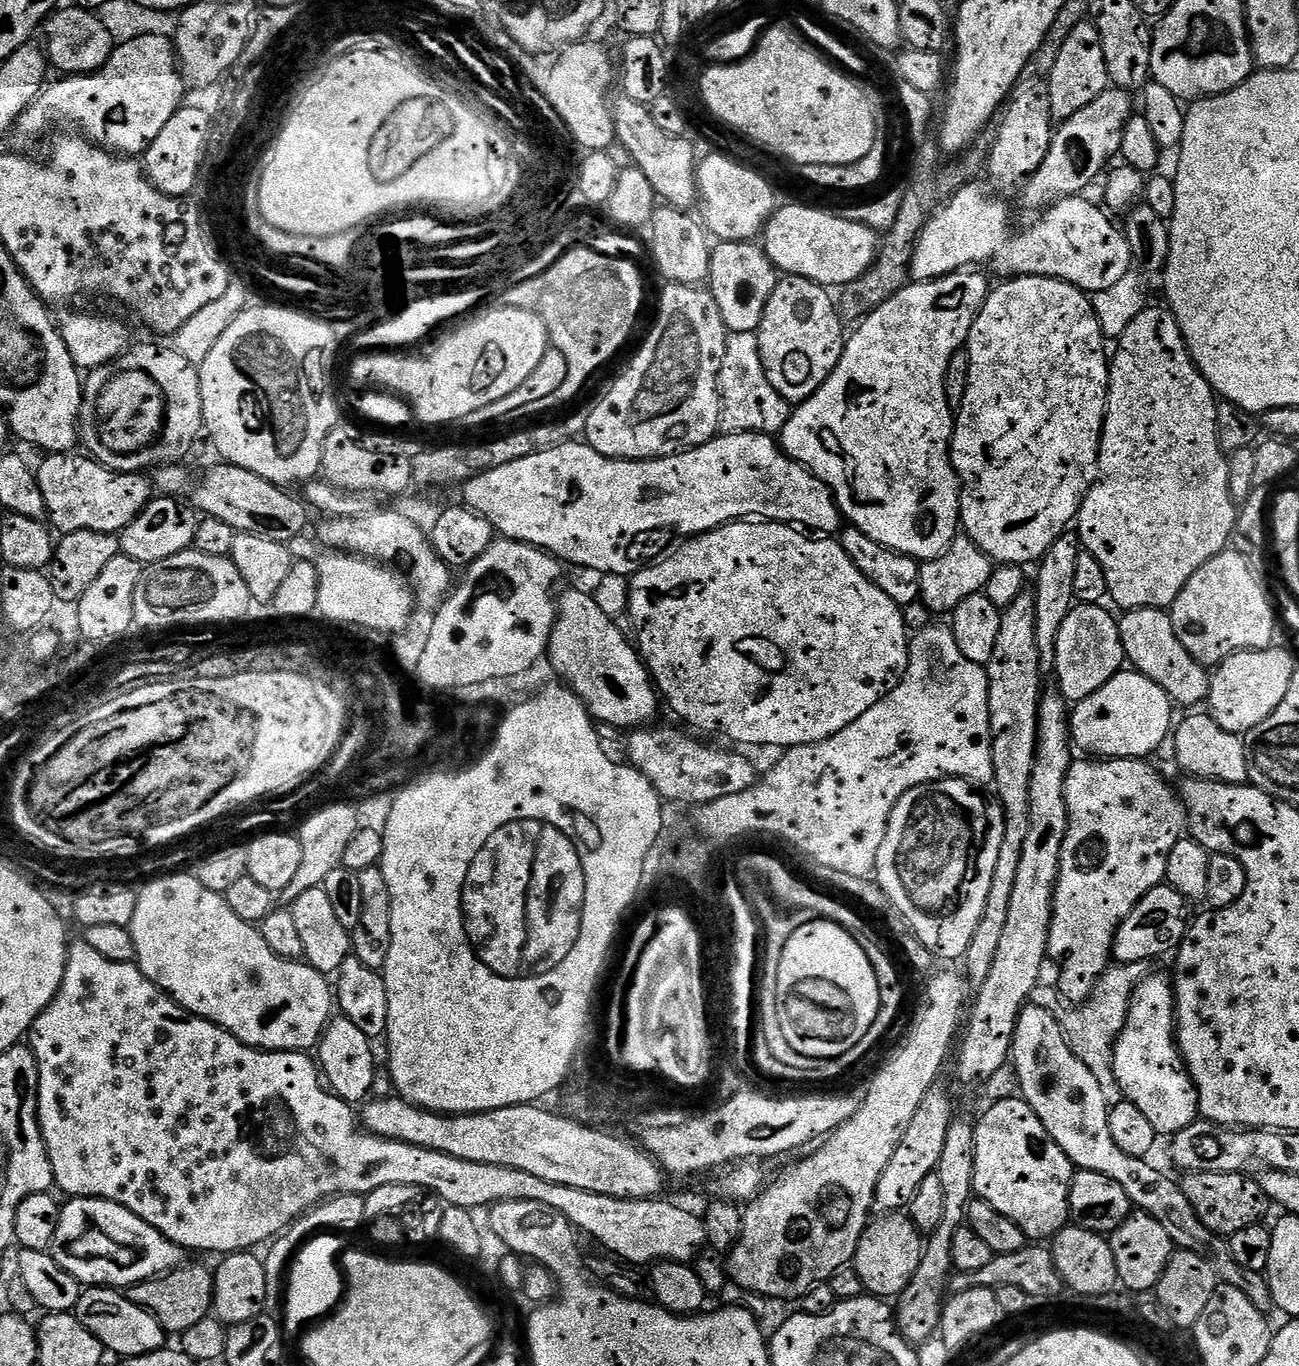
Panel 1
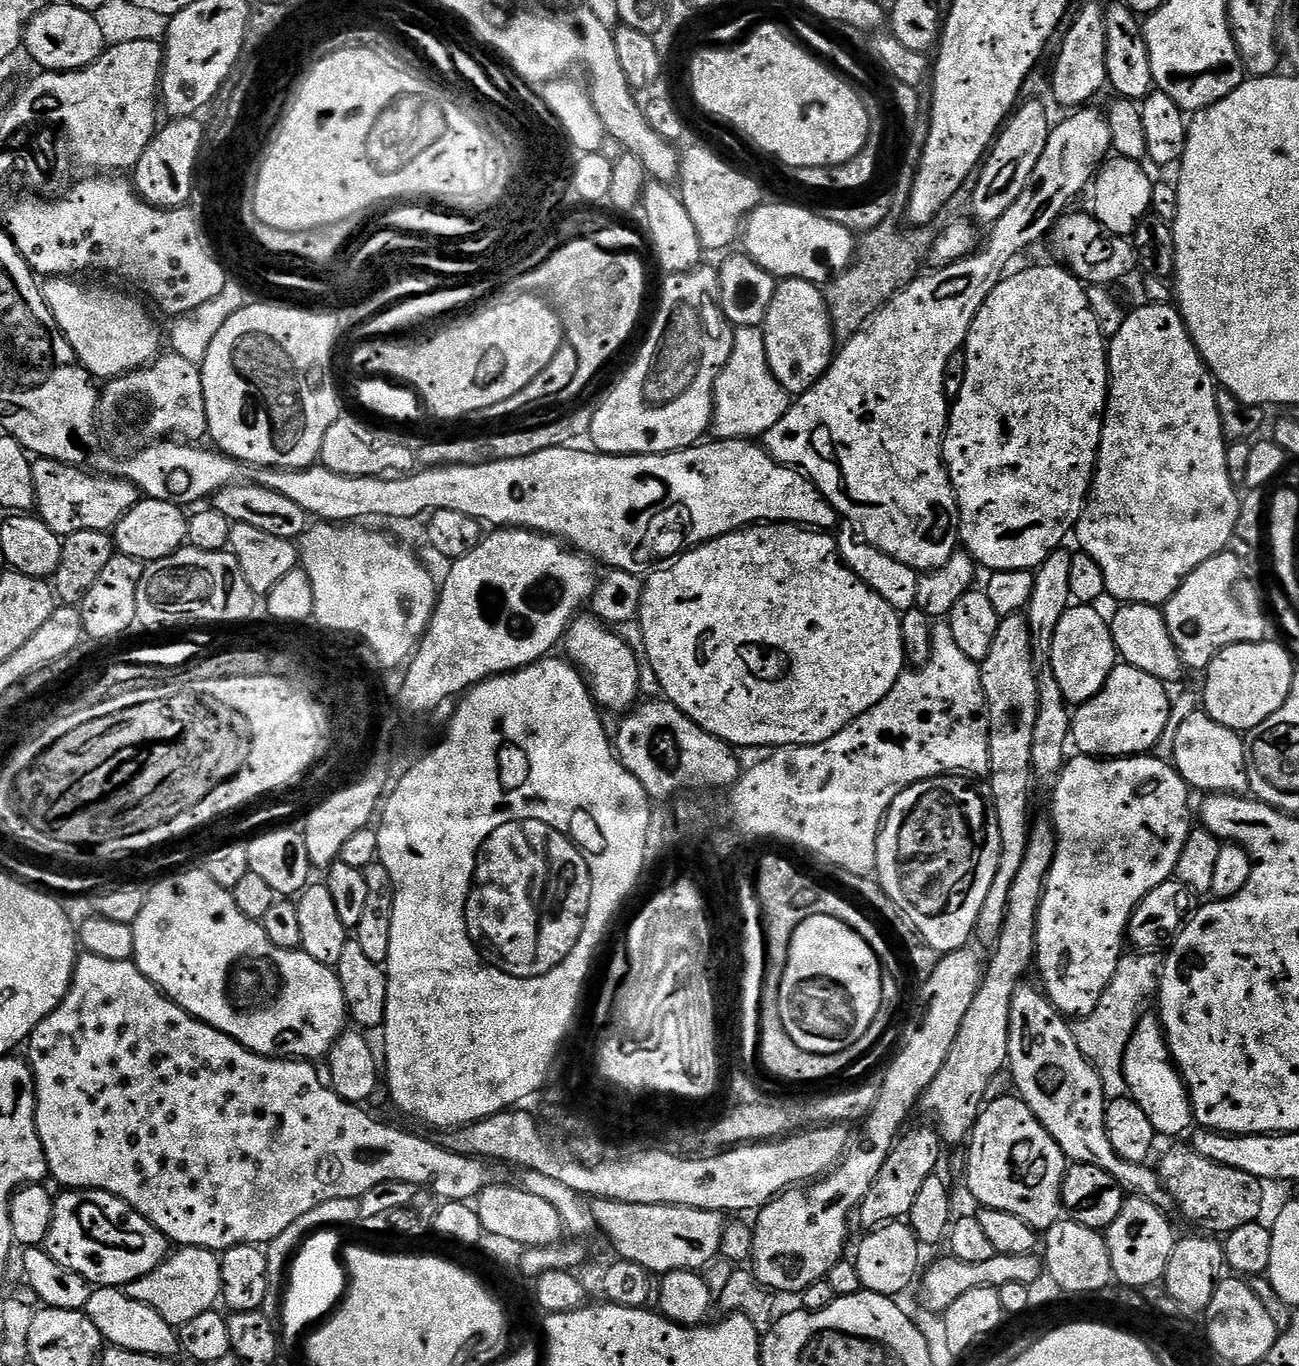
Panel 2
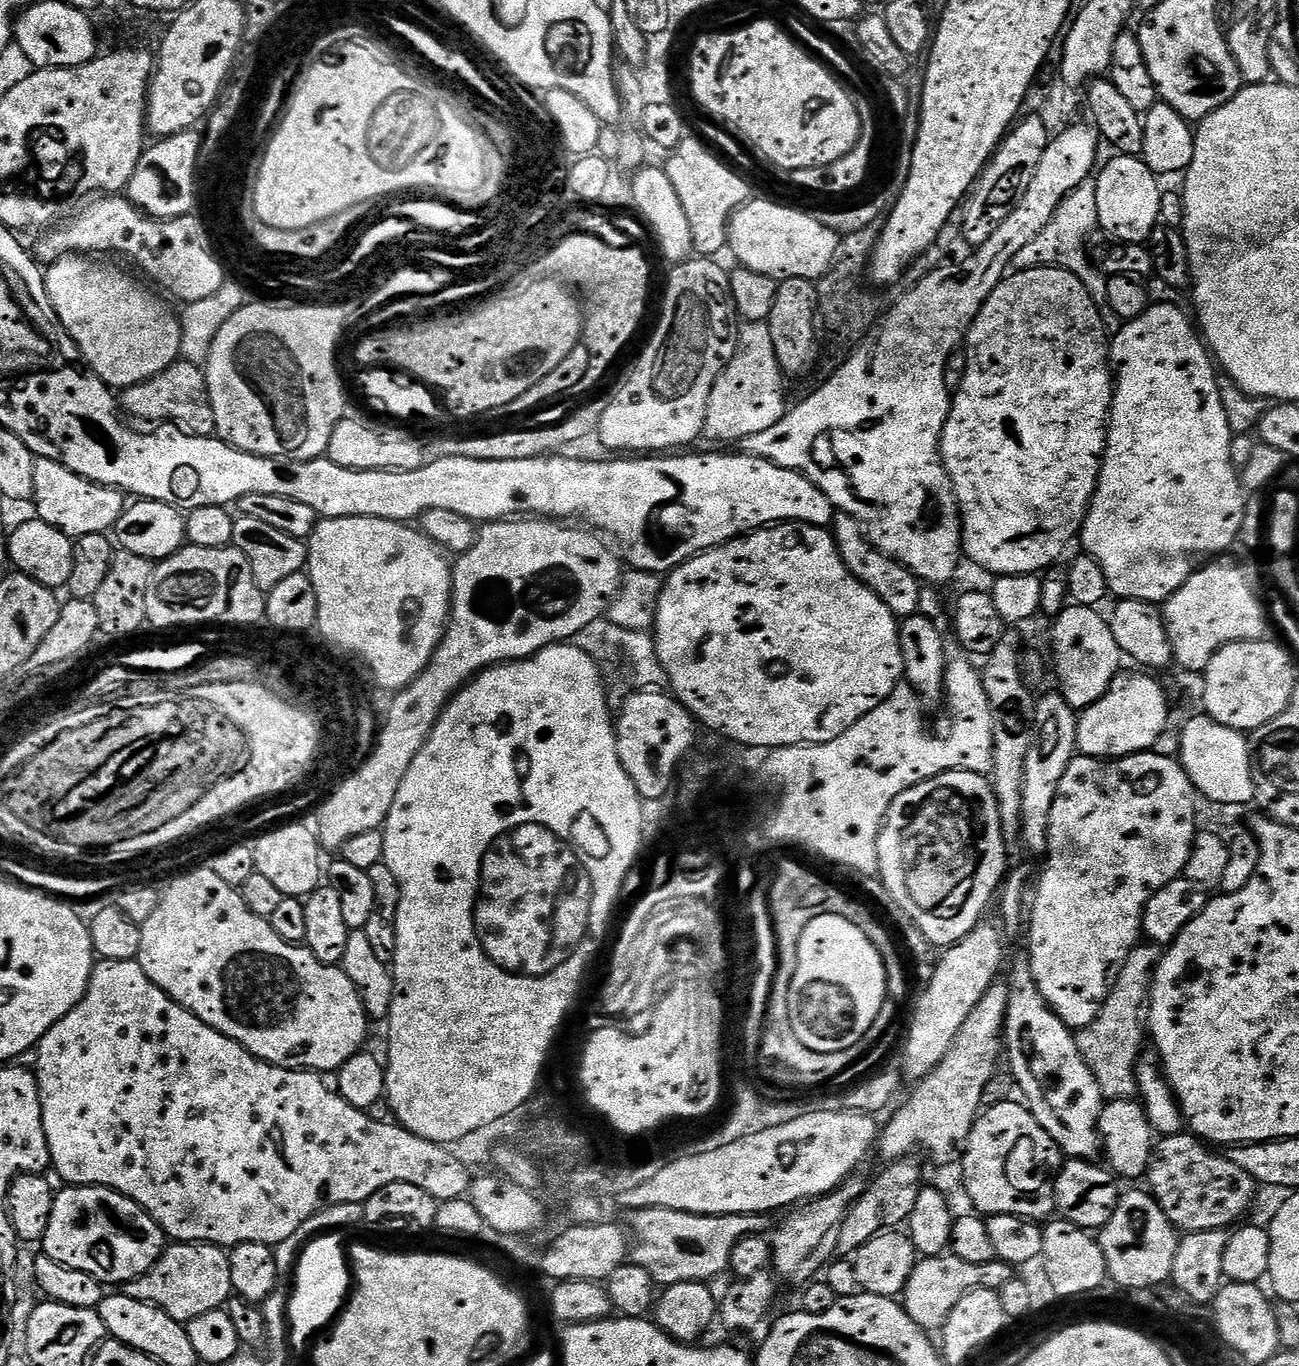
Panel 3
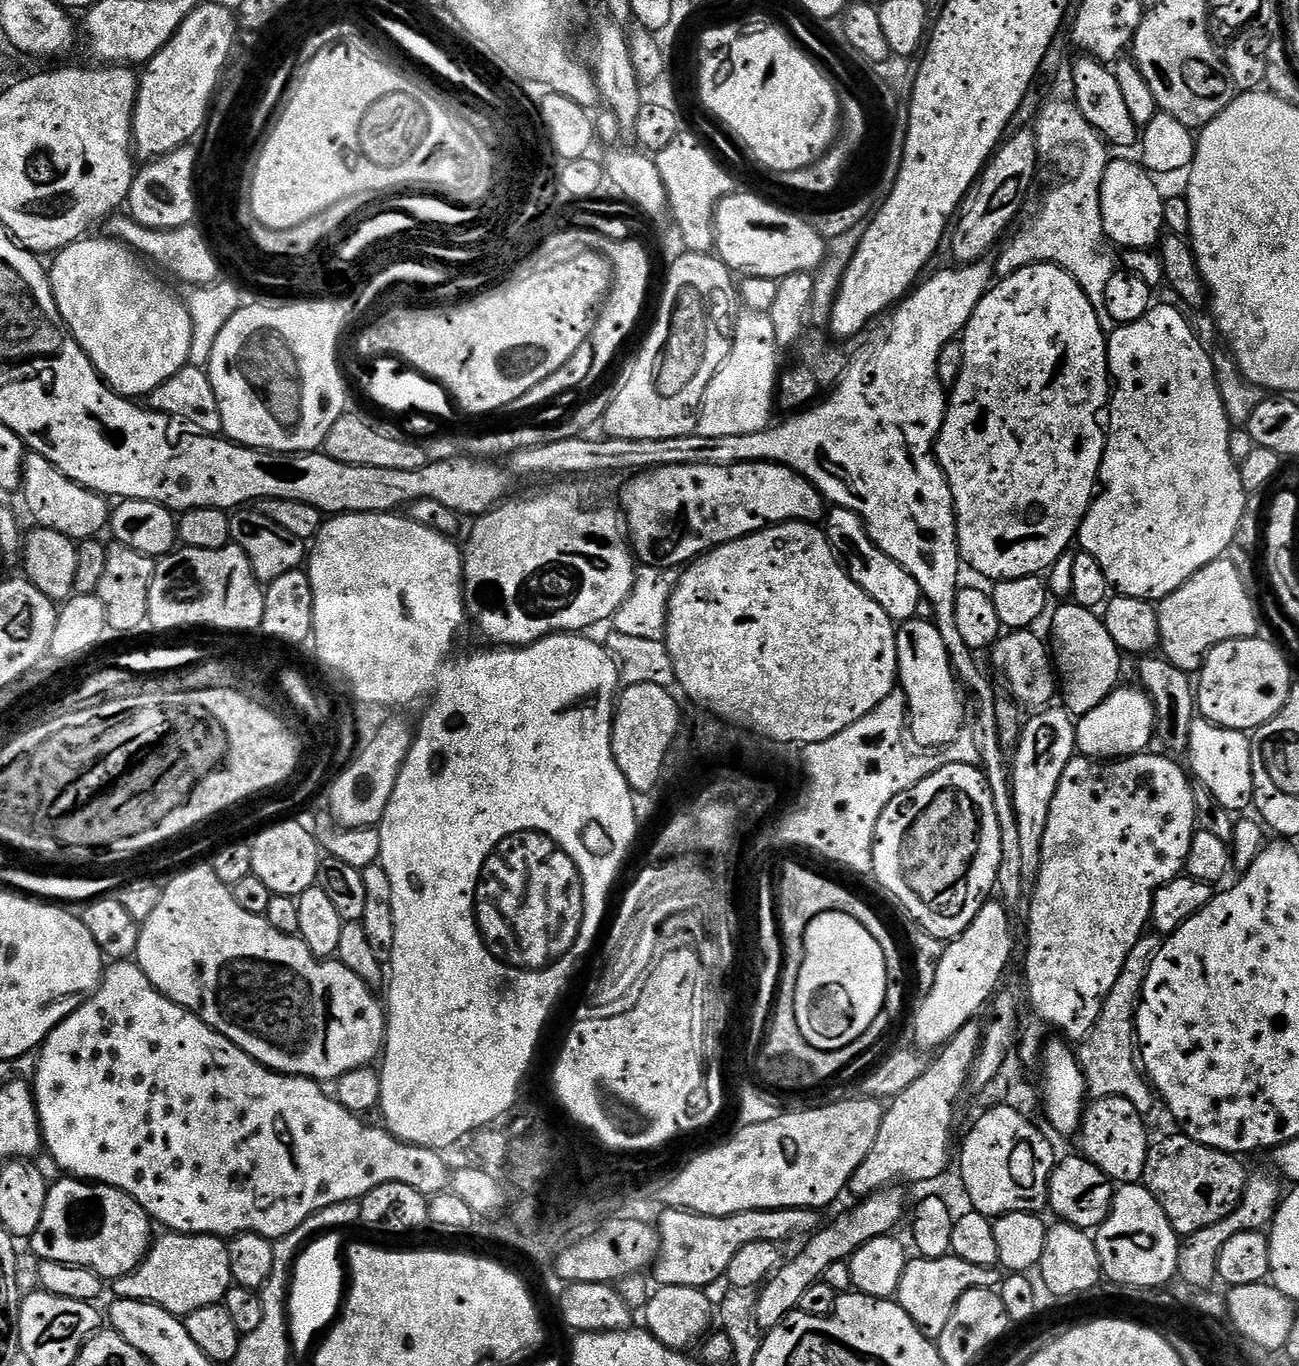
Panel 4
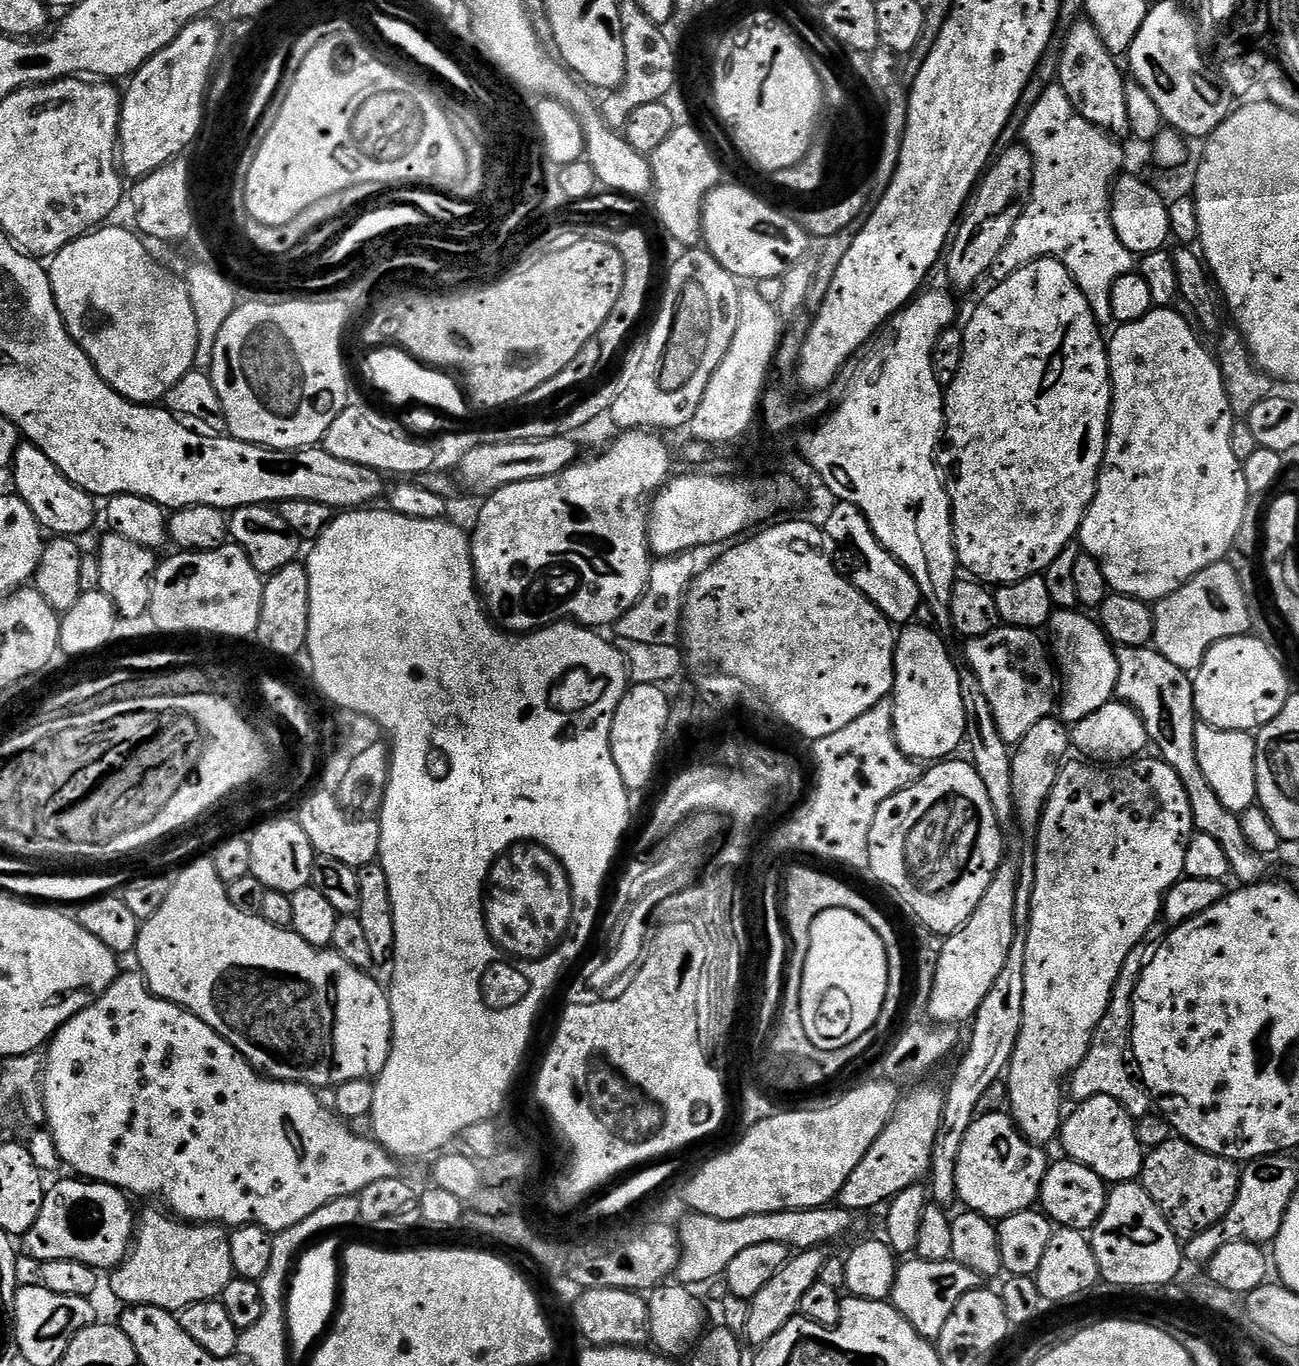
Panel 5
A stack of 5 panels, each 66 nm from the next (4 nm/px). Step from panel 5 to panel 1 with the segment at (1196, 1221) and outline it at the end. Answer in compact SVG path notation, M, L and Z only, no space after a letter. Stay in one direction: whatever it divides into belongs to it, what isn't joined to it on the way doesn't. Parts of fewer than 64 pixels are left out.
M1190 1172L1183 1177L1182 1187L1186 1198L1190 1198L1190 1206L1194 1206L1194 1214L1202 1218L1204 1225L1222 1237L1238 1234L1238 1230L1246 1230L1246 1226L1261 1223L1270 1209L1268 1196L1262 1190L1259 1179L1248 1177L1244 1172Z

